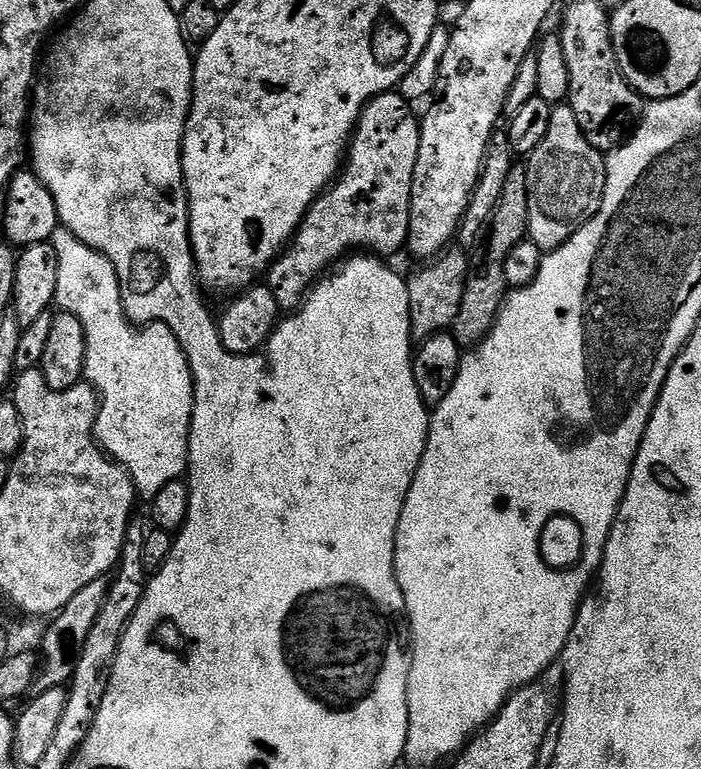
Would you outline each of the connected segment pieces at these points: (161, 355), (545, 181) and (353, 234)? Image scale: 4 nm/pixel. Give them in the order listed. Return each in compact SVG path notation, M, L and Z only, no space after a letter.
M63 226L54 230L50 243L58 254L55 307L61 312L73 312L86 334L83 379L95 388L98 397L96 443L128 471L141 497L154 497L162 486L181 479L188 471L188 435L192 425L194 386L186 354L178 338L174 338L164 324L137 326L128 319L122 306L118 274L102 253L86 246Z
M565 102L553 107L550 114L550 130L546 138L527 157L528 169L528 235L534 246L544 254L560 248L602 206L606 186L605 153L598 151L582 134L574 110Z
M399 91L375 96L362 110L356 130L346 153L346 163L334 183L310 206L302 218L300 228L287 248L268 267L266 286L274 294L281 313L291 314L301 307L302 297L335 265L349 254L371 254L389 258L395 252L404 252L410 230L410 198L414 186L414 166L418 162L420 120L412 108L400 97Z

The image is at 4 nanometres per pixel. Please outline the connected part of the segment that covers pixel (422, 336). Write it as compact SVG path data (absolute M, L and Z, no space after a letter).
M452 246L431 262L420 266L413 276L407 277L413 341L423 342L451 329L454 318L458 318L458 310L462 310L462 294L466 294L469 263L469 253Z

